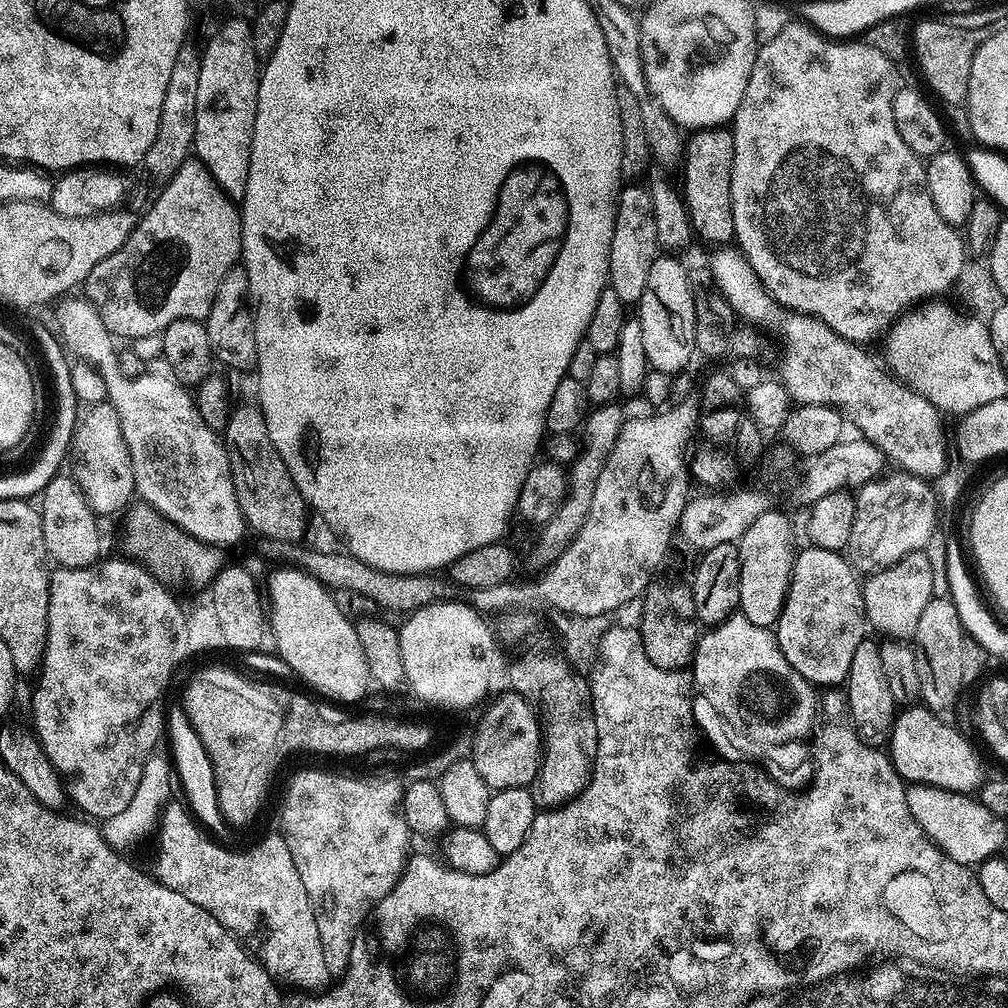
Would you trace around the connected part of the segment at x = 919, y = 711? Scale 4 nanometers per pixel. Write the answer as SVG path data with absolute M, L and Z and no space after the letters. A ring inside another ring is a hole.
M908 706L897 715L890 737L890 759L900 779L912 784L933 784L951 792L972 794L979 789L986 773L980 769L980 760L972 749L972 744L956 728L951 728L937 713L927 706Z

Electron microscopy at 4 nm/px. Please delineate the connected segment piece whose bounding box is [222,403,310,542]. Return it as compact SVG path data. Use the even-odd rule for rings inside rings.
M255 403L245 408L233 407L228 425L222 429L222 440L229 452L234 490L247 527L252 532L256 531L260 538L303 541L308 532L310 509L294 486L294 478L290 478L286 462L282 462L278 450L274 450L274 442L270 442L270 434L266 430L266 418L259 407Z

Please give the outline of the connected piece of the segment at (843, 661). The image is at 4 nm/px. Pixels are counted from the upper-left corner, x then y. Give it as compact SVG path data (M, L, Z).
M815 546L807 547L801 547L796 553L786 602L774 625L776 641L782 654L786 654L786 662L790 662L790 666L794 666L794 670L798 670L798 674L802 674L802 678L806 678L813 686L840 686L847 681L850 662L869 631L868 619L864 617L862 580L840 552L822 550Z

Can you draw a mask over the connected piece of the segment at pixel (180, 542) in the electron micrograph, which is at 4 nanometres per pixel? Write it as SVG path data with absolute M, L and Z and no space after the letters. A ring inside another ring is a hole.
M141 500L127 509L124 518L128 520L126 530L133 550L150 552L152 557L160 560L166 559L168 553L173 551L173 564L182 572L187 584L192 588L209 587L226 564L223 554L225 551L219 545L205 544L187 535L183 530L175 528L166 521L151 505Z

